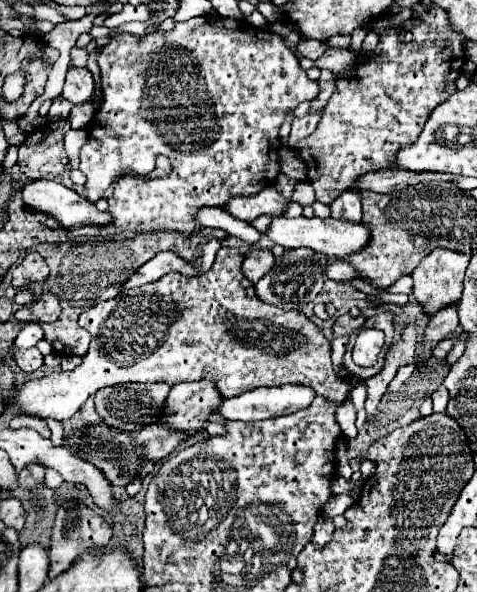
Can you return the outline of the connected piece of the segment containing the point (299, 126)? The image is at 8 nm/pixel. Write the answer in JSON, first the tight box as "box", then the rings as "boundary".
{"box":[287,113,321,149],"boundary":[[[309,113],[305,117],[295,117],[293,123],[291,123],[291,133],[289,133],[289,143],[287,143],[287,149],[295,149],[295,143],[307,135],[311,135],[317,127],[317,121],[321,119],[321,113]]]}

